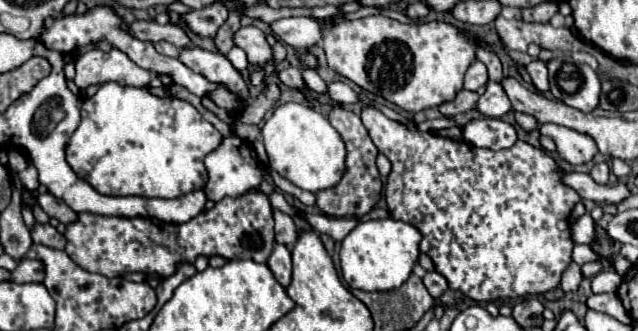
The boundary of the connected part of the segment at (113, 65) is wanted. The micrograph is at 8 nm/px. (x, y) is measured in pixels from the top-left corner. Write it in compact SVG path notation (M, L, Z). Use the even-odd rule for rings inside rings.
M112 47L110 51L90 49L76 59L76 77L74 83L78 89L90 85L102 85L106 81L116 81L122 85L142 87L148 85L152 73L138 67L126 53Z

